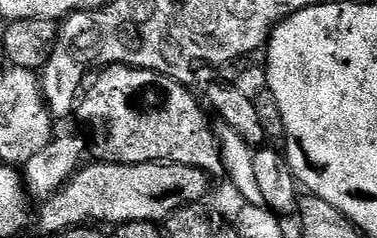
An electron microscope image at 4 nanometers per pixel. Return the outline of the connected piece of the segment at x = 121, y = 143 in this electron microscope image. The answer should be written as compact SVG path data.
M124 64L103 68L97 76L98 81L85 89L76 116L86 123L90 131L89 143L94 143L94 152L98 155L95 157L99 161L149 164L171 160L200 168L207 174L223 171L222 150L215 129L210 129L197 98L187 85L159 72L128 68Z

